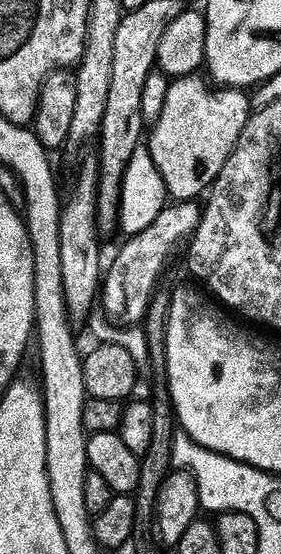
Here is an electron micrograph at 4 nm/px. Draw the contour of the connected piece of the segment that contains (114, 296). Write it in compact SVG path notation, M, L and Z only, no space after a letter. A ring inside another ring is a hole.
M182 201L166 204L165 210L147 227L147 231L136 231L129 241L117 253L113 262L108 262L103 277L100 296L105 297L105 309L108 320L117 327L137 327L149 314L149 305L154 293L158 292L161 276L177 249L177 244L188 242L197 232L201 222L202 206L197 201Z

